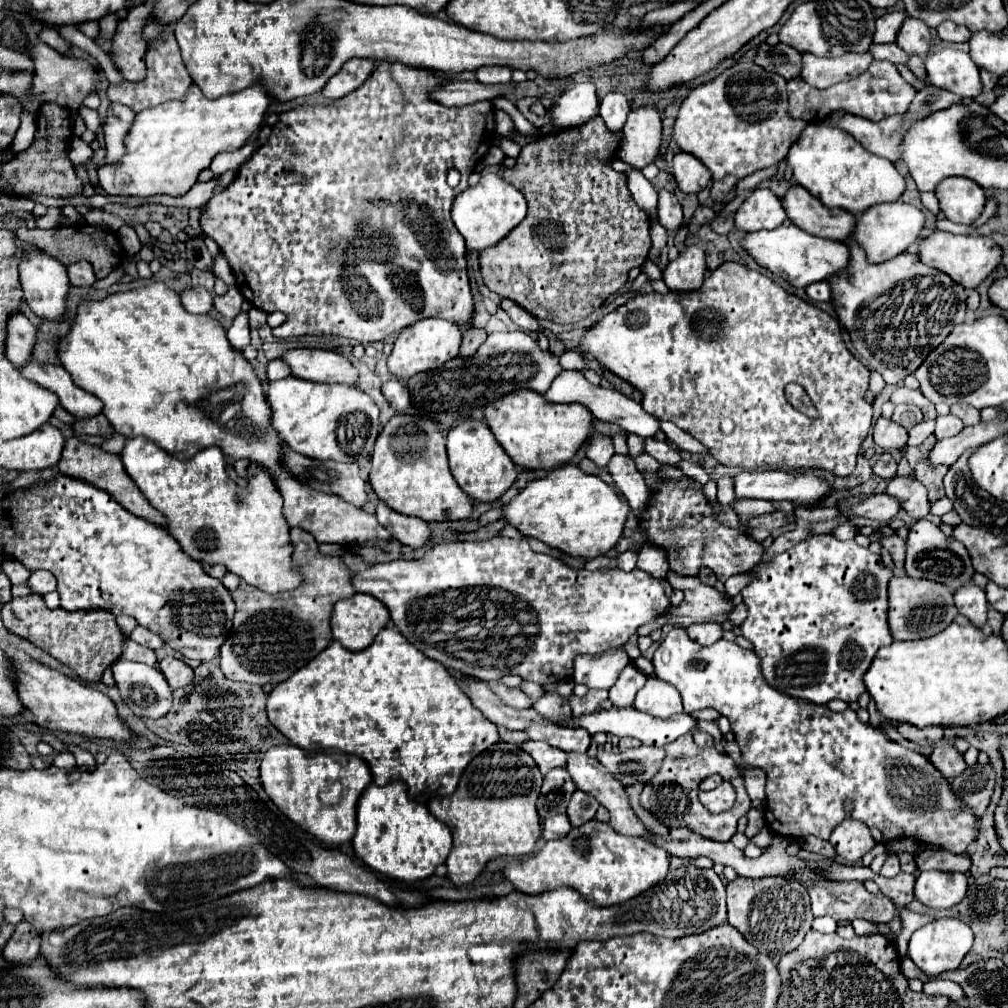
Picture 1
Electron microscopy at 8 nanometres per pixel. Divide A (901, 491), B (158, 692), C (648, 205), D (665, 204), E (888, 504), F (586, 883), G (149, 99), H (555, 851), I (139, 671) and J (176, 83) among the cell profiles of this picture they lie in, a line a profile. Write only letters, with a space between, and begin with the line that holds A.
A
B I
C
D
E
F H
G J

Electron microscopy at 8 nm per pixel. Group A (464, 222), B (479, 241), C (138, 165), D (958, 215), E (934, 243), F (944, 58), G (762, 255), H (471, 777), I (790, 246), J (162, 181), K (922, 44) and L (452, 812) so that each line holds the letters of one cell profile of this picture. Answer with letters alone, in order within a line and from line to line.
A B
C J
D
E
F
G I
H L
K

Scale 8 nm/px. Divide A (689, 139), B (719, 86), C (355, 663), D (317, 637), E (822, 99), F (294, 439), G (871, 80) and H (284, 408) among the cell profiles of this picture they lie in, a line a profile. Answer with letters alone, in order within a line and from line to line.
A B
C
D
E G
F H

